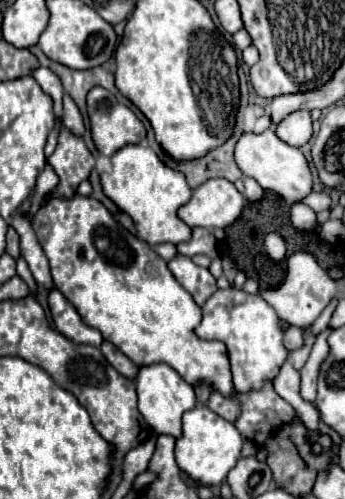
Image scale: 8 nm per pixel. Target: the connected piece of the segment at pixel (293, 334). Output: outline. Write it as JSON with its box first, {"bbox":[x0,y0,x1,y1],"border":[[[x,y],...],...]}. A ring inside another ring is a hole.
{"bbox":[284,326,304,350],"border":[[[288,326],[286,328],[286,334],[284,334],[284,346],[288,350],[298,350],[304,346],[304,330],[302,328],[294,328],[294,326]]]}

